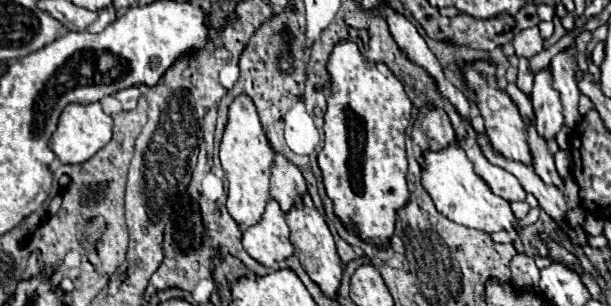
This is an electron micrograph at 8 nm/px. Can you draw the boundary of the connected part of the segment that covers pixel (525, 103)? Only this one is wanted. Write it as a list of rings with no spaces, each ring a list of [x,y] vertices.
[[[510,83],[508,87],[506,87],[506,93],[510,95],[510,99],[516,103],[516,107],[518,107],[518,111],[520,111],[520,115],[522,115],[522,119],[524,121],[534,121],[534,115],[532,115],[532,103],[530,103],[530,99],[514,85],[514,83]]]

